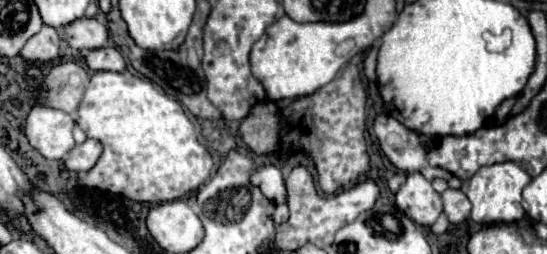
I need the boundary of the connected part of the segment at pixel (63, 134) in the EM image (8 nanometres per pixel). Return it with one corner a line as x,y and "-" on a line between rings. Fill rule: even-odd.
34,103
26,117
24,133
30,145
46,159
64,159
76,145
72,137
74,125
74,115

